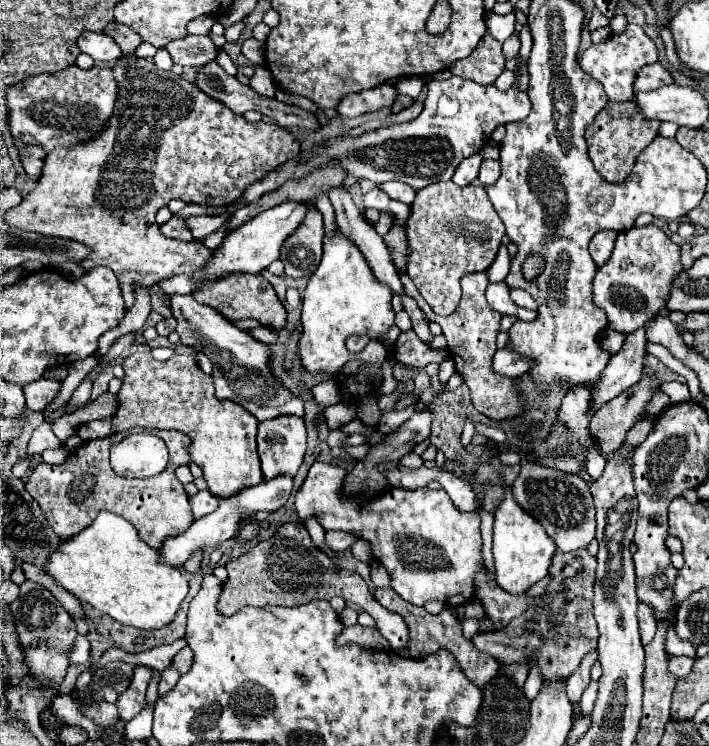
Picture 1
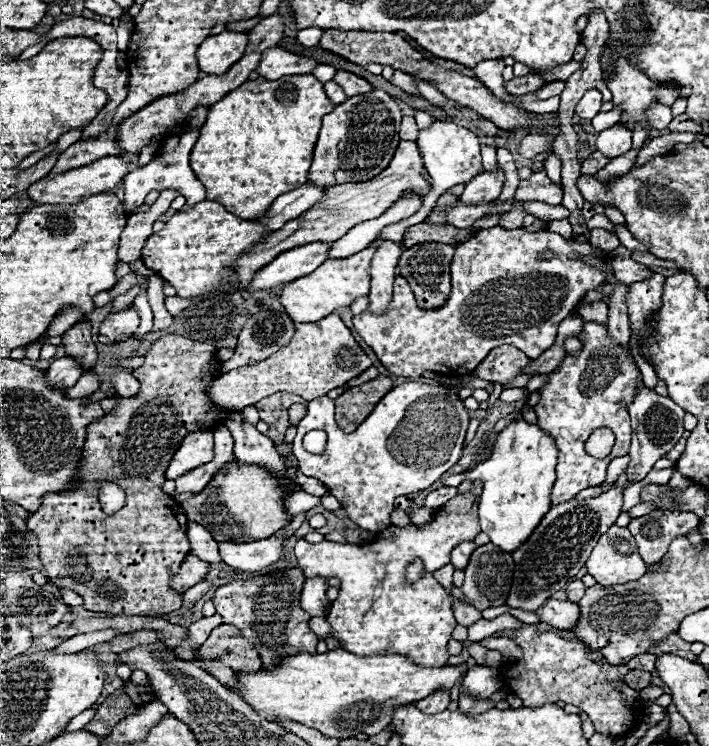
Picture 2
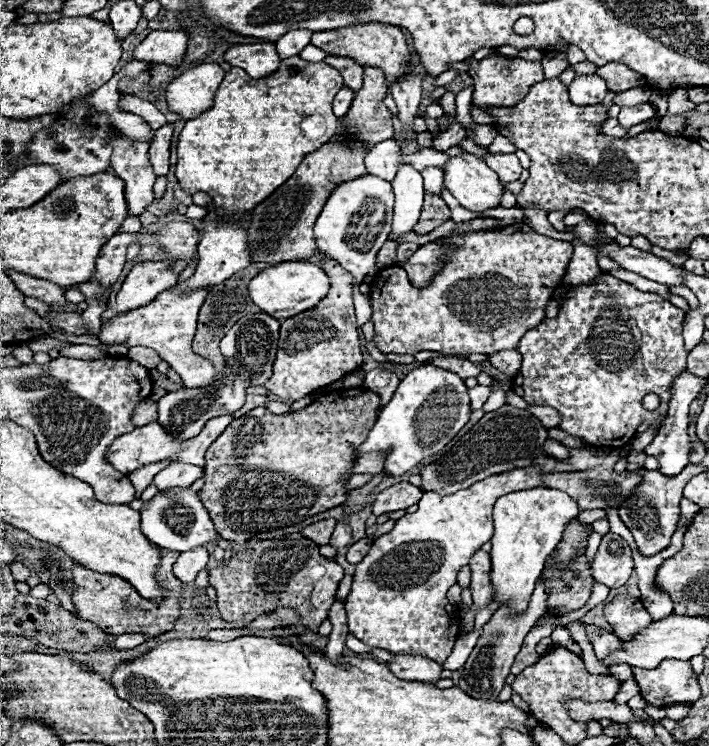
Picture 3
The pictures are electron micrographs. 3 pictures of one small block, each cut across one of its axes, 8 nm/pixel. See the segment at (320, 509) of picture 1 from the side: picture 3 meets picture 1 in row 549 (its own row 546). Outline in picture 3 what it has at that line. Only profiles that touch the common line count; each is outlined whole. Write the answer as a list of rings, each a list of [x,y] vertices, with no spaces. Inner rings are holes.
[[[538,466],[514,468],[510,472],[494,474],[472,484],[466,490],[458,490],[448,496],[440,496],[438,492],[424,492],[422,500],[418,502],[418,510],[414,514],[398,518],[394,530],[376,538],[364,560],[356,564],[354,584],[344,604],[348,616],[348,632],[372,648],[390,650],[392,654],[418,654],[444,664],[460,632],[460,610],[446,600],[448,588],[456,584],[458,570],[468,564],[472,554],[492,538],[494,502],[502,494],[528,490],[534,486],[544,486],[540,482]]]

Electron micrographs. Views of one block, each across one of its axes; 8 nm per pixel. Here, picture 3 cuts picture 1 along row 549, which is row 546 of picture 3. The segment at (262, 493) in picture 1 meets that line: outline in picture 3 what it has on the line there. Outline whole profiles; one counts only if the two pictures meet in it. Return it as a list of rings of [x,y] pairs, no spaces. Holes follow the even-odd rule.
[[[180,488],[180,490],[182,490],[180,494],[158,492],[152,500],[148,500],[146,508],[140,512],[144,536],[150,542],[154,542],[166,550],[174,550],[174,552],[186,552],[186,550],[198,548],[198,546],[206,546],[208,542],[216,544],[218,532],[216,532],[214,524],[210,522],[206,508],[202,506],[202,502],[198,500],[198,496],[194,492],[190,492],[188,488]]]

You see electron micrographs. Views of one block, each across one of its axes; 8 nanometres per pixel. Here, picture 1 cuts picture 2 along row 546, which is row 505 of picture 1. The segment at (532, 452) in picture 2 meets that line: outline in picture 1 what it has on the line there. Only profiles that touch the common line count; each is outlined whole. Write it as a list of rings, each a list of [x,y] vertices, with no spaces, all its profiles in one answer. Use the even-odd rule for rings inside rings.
[[[506,488],[506,496],[494,516],[494,568],[496,568],[496,584],[514,596],[524,594],[532,584],[542,580],[548,574],[550,560],[556,552],[554,542],[546,536],[544,528],[510,496],[510,488]]]

